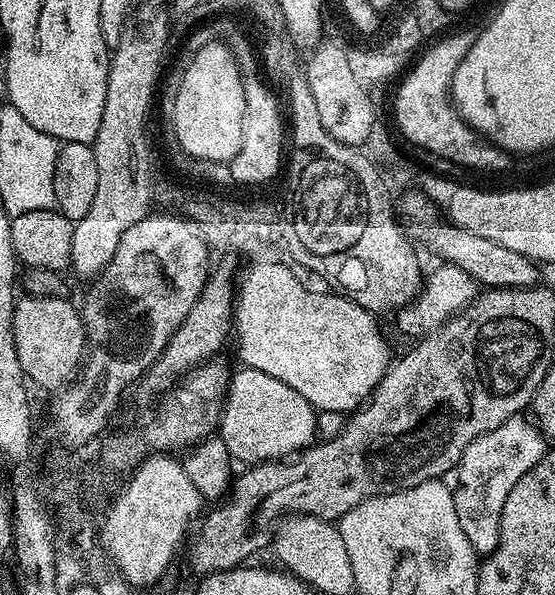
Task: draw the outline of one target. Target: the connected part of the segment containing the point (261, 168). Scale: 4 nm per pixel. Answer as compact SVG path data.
M249 73L243 75L245 93L245 125L241 149L231 158L229 170L239 183L267 183L279 171L279 162L285 159L285 115L279 112L275 95L258 79Z

